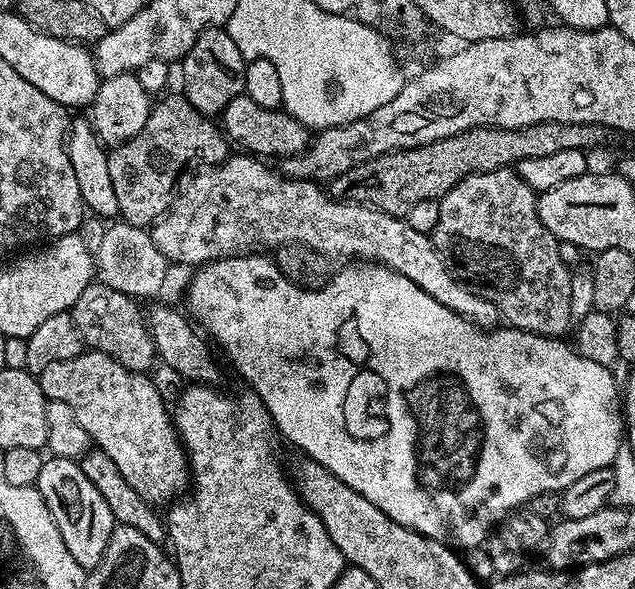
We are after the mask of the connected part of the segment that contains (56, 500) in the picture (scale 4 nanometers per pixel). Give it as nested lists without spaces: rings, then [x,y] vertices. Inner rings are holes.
[[[47,458],[40,469],[36,486],[56,521],[56,529],[60,529],[60,537],[64,537],[64,545],[68,545],[68,553],[72,553],[72,558],[76,560],[76,565],[88,573],[93,571],[96,565],[100,565],[108,537],[112,537],[116,524],[112,509],[108,509],[96,485],[84,477],[81,462]]]

